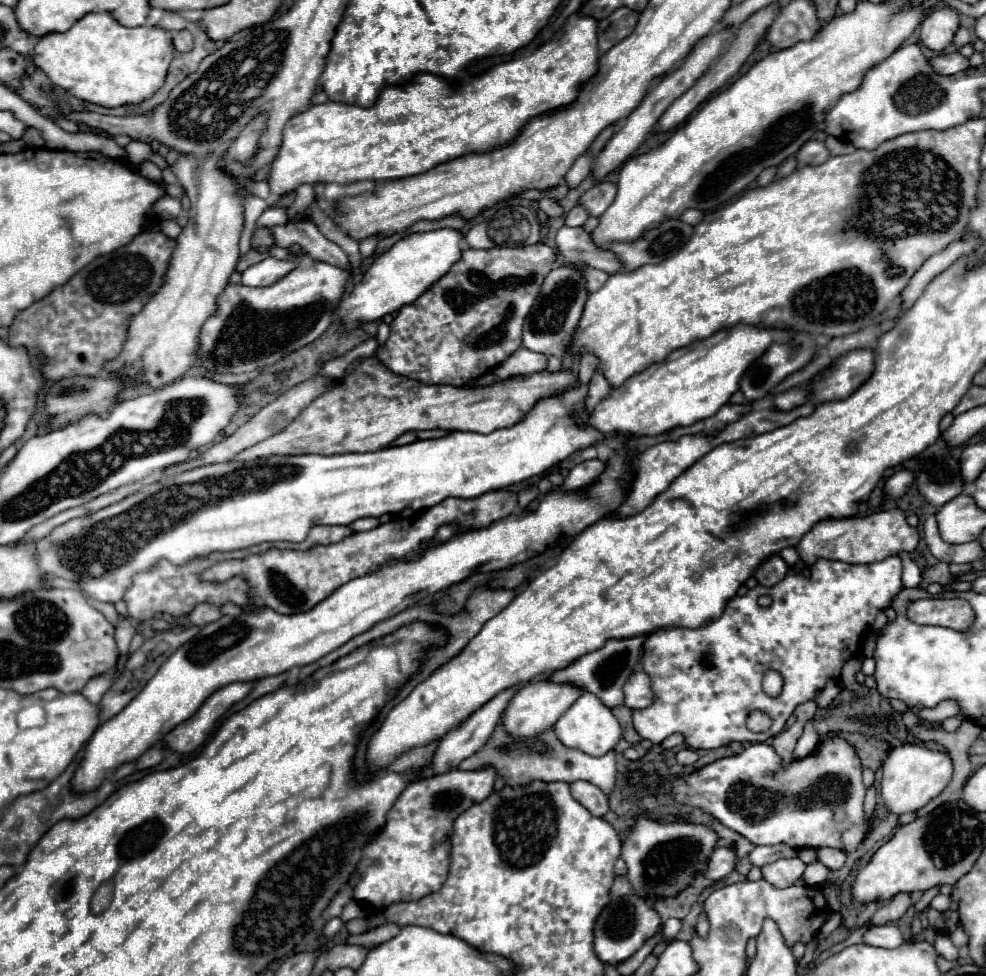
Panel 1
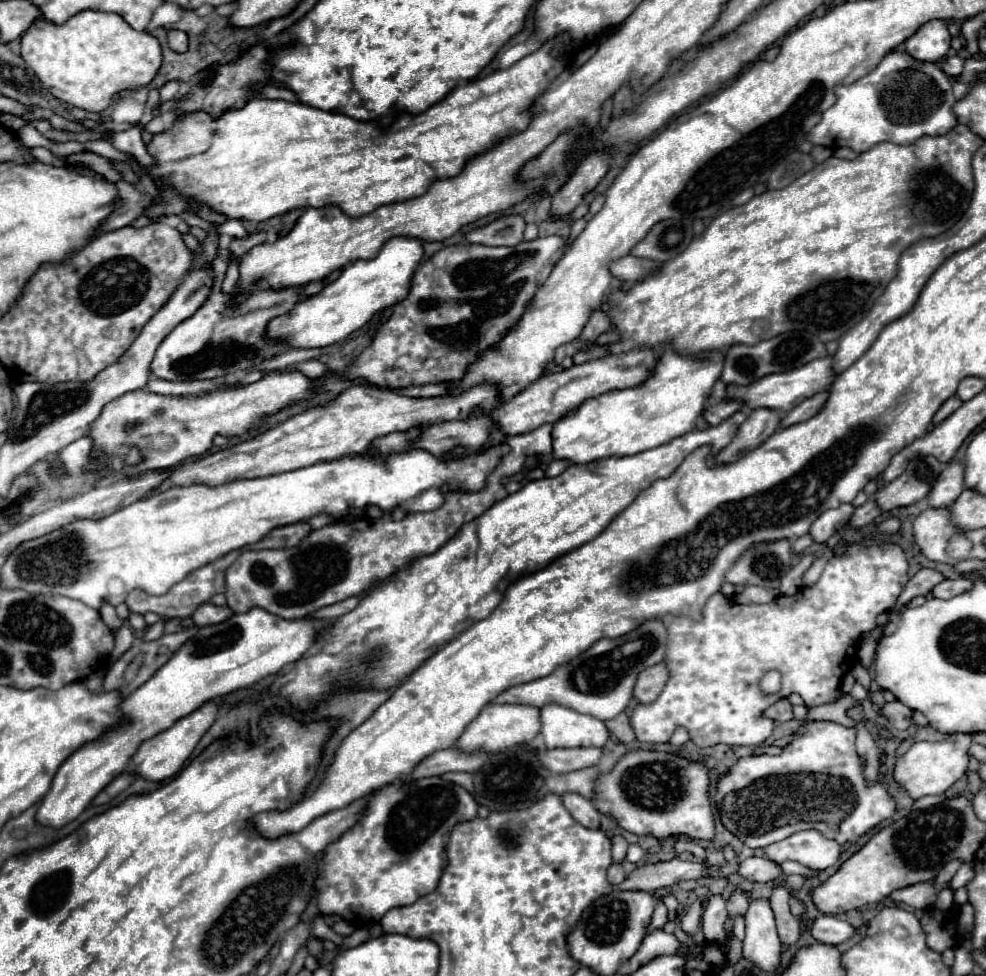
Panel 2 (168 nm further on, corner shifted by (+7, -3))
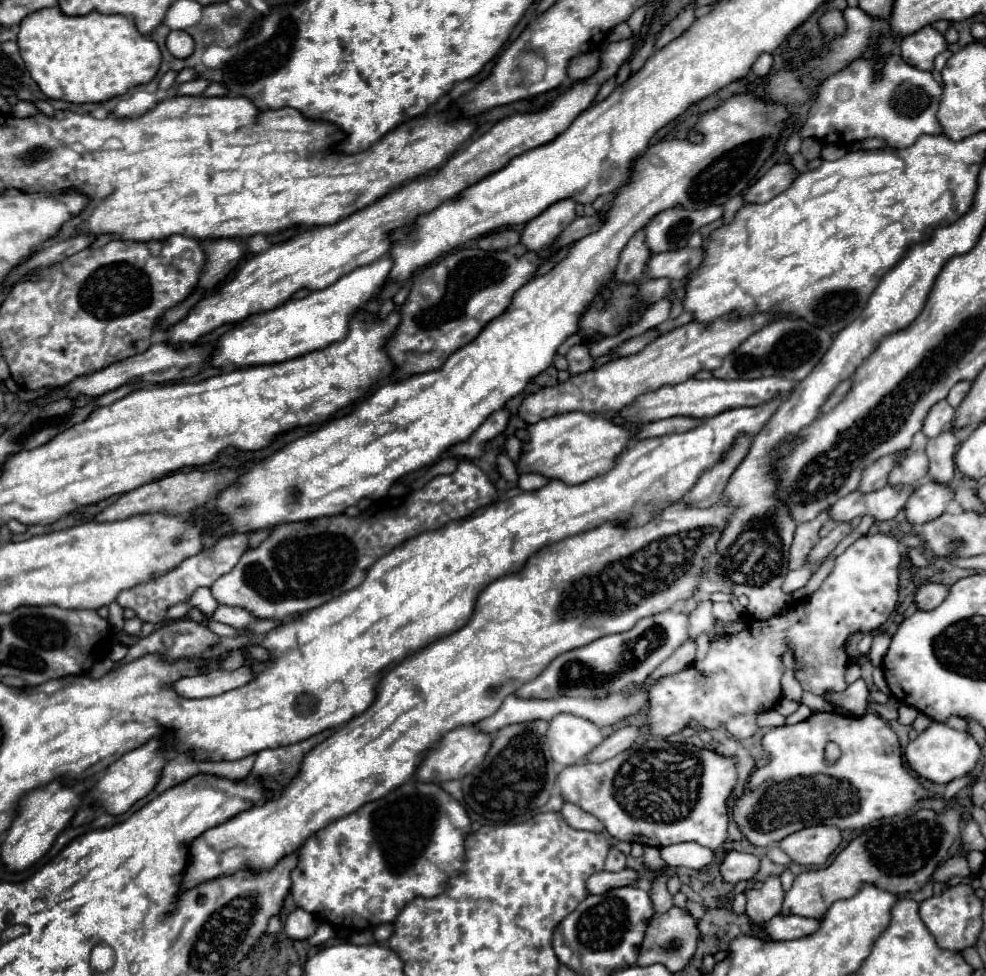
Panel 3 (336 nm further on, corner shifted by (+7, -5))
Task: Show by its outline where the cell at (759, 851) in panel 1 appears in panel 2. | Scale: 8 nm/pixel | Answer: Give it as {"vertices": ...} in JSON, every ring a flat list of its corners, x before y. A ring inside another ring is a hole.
{"vertices":[[810,829,810,831,798,831,778,843,772,843,764,851,778,865,790,859,810,869,826,869,838,861,840,845,824,837,820,831]]}

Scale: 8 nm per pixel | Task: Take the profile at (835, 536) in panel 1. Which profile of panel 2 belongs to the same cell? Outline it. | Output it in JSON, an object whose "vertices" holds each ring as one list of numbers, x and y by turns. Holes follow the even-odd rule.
{"vertices":[[844,503,844,505,840,505,838,509,828,509,828,511,824,511,824,513,812,523,812,527,810,527,810,535,814,537,814,541,816,541,816,543,828,541,828,539,834,535,834,531,842,529,842,527,848,523,852,511,854,511,854,507,852,507,850,503]]}

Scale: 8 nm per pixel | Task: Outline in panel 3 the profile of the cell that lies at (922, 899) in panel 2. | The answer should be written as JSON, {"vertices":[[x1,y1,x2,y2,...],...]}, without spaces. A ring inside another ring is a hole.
{"vertices":[[950,857,948,861,944,861,932,875,932,881,938,881,938,883,946,883,950,881,952,877,968,877,970,875,970,867,968,867,968,859,964,857]]}

